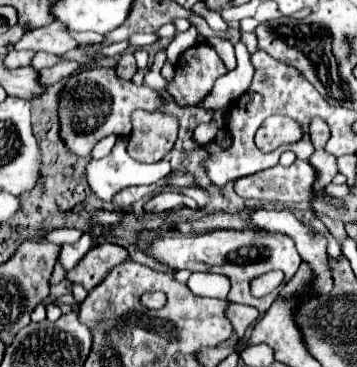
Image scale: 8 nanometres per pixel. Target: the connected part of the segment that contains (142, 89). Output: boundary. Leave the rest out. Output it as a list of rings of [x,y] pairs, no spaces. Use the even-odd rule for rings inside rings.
[[[157,52],[153,66],[149,66],[143,86],[135,86],[131,80],[117,78],[115,70],[111,68],[89,68],[71,76],[59,102],[61,138],[65,140],[67,148],[77,156],[89,156],[89,152],[101,138],[109,134],[117,134],[117,136],[131,134],[133,110],[139,108],[147,112],[161,110],[163,100],[159,96],[159,90],[167,86],[165,78],[161,76],[163,64],[165,64],[165,52]]]

